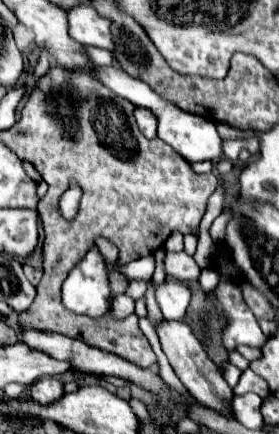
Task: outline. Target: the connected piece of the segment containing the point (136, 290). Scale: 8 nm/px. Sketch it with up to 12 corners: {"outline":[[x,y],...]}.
{"outline":[[143,280],[130,283],[126,294],[136,302],[144,298],[147,284]]}

